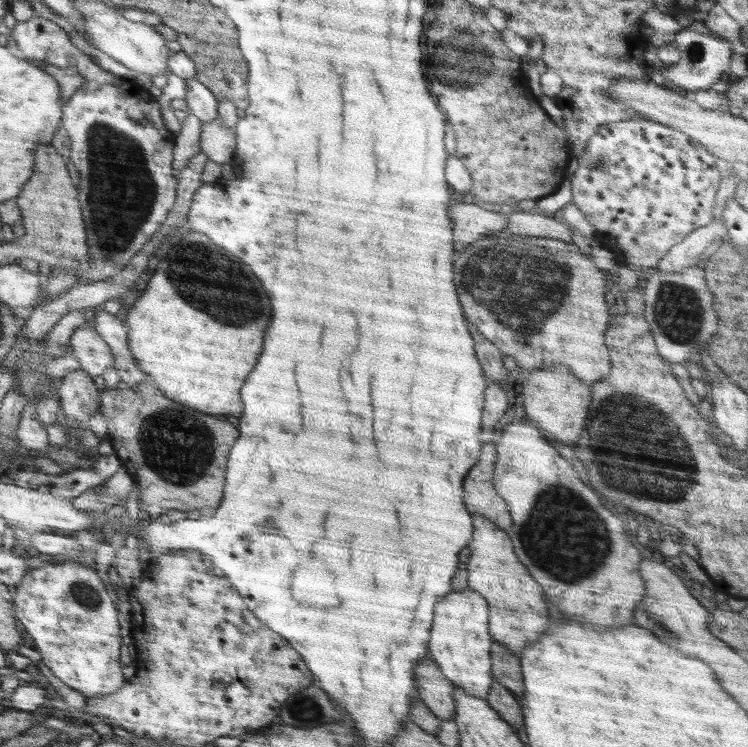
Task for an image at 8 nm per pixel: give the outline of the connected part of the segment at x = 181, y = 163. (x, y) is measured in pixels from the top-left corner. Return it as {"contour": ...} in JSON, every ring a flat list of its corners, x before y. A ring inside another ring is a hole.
{"contour":[[191,113,181,123,182,129,174,138,171,164,173,174,176,174,176,177,187,167,191,158,200,152,199,142,203,123]]}

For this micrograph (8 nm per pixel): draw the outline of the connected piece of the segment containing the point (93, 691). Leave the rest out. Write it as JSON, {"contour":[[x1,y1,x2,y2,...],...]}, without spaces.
{"contour":[[60,562,58,564,46,564,42,568,36,568,35,570,30,570,28,574,24,574,21,583,15,587,13,591,13,603,15,604,14,613,15,618,20,620,20,624,24,626,24,630,30,634,34,640,35,649,42,655,42,662,52,670,52,674,56,678,60,678,66,686,78,690,82,695,86,697,100,697,110,693,114,693,115,690,121,689,128,681,122,673,122,665,120,664,120,625,118,624,118,616,120,612,116,610,114,606,113,594,106,592,104,588,104,583,102,583,102,578,98,576,96,569,92,567,85,566,78,562]]}

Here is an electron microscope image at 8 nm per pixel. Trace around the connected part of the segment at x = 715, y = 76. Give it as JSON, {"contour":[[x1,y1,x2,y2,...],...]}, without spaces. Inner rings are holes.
{"contour":[[682,29,675,35,674,44,679,48,680,58,669,66,658,66,658,70,661,75,666,79,667,83,674,83,680,87,680,90,686,91,686,93,695,93,698,90,710,89,710,87,715,83,720,81,720,76,723,72,727,72,732,53,732,46,724,37,718,34,698,34,698,32,693,32,692,30]]}

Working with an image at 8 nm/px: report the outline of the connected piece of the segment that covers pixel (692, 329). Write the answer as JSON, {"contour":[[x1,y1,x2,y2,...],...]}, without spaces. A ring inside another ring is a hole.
{"contour":[[703,263,680,272,654,271,647,279,643,315,652,331,659,355,670,363,690,360,690,351,701,348,718,328,717,314,713,311,713,294,706,286]]}

